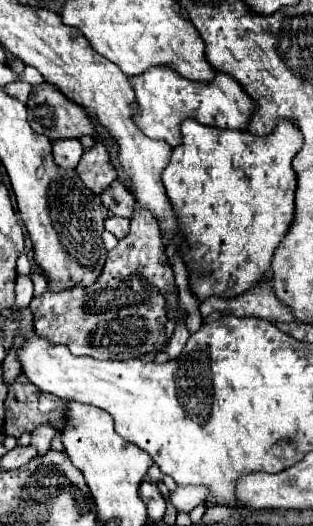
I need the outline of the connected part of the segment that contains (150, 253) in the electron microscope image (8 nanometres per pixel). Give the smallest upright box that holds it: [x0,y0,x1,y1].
[30,207,176,359]

